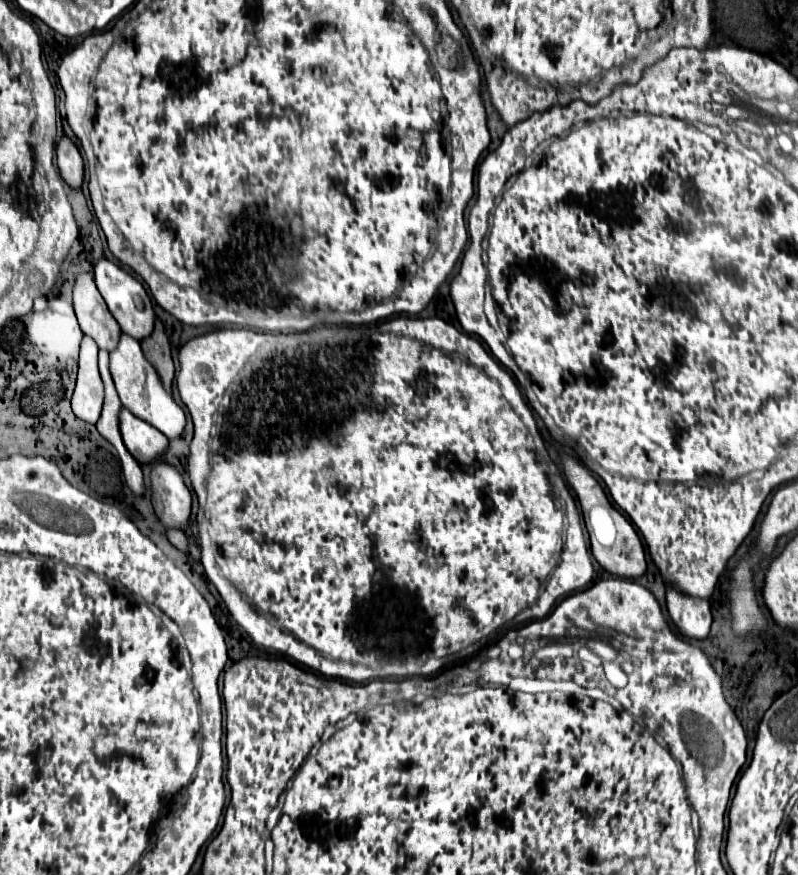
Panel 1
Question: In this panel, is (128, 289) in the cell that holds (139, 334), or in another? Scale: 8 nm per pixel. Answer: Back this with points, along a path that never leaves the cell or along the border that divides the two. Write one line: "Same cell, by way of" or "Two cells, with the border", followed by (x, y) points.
Same cell, by way of (131, 329)

